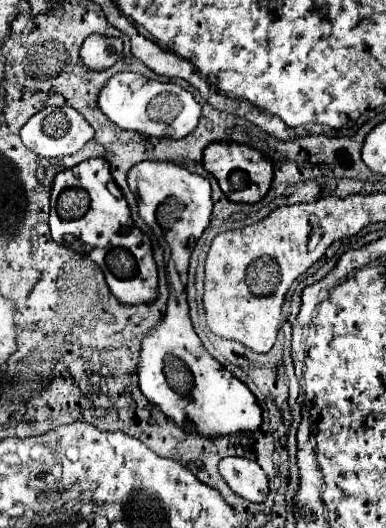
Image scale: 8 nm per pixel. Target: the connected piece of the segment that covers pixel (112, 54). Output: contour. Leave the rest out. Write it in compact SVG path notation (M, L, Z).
M91 35L81 47L81 59L89 69L103 71L103 69L111 67L119 59L121 49L123 49L121 39Z

